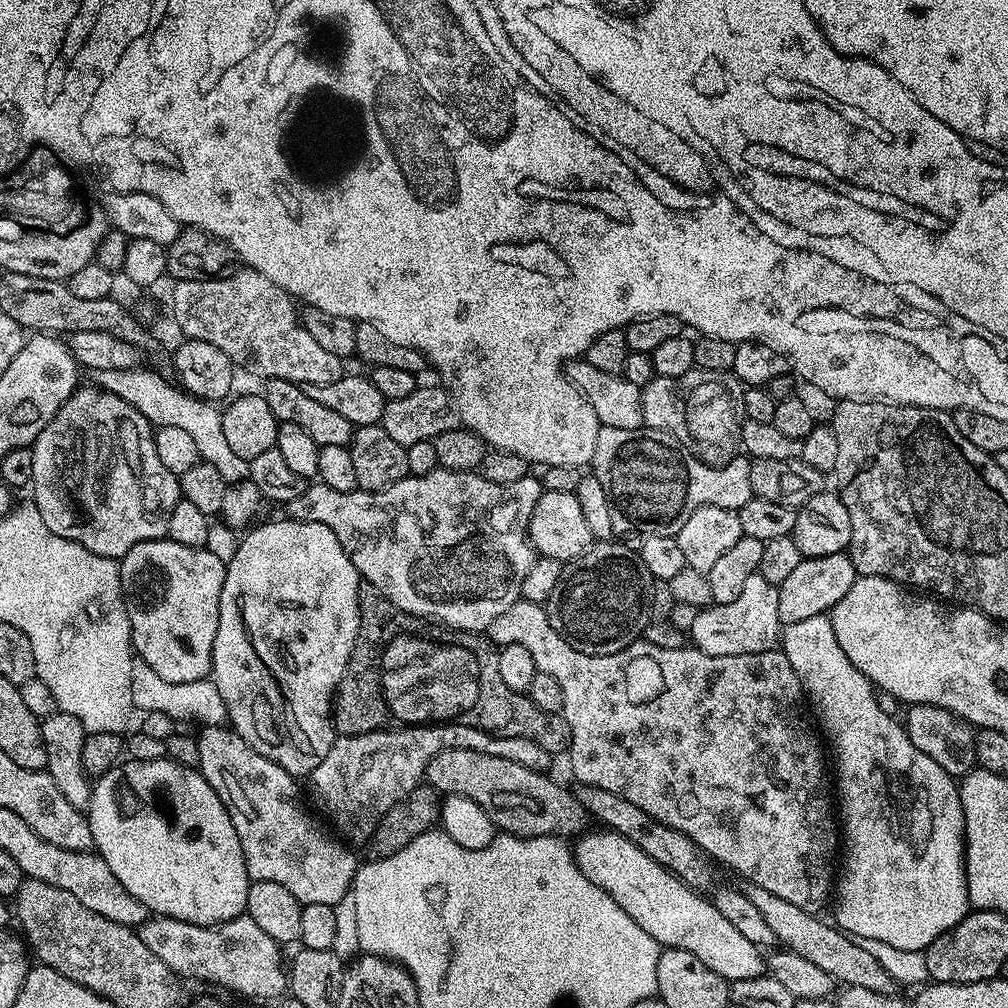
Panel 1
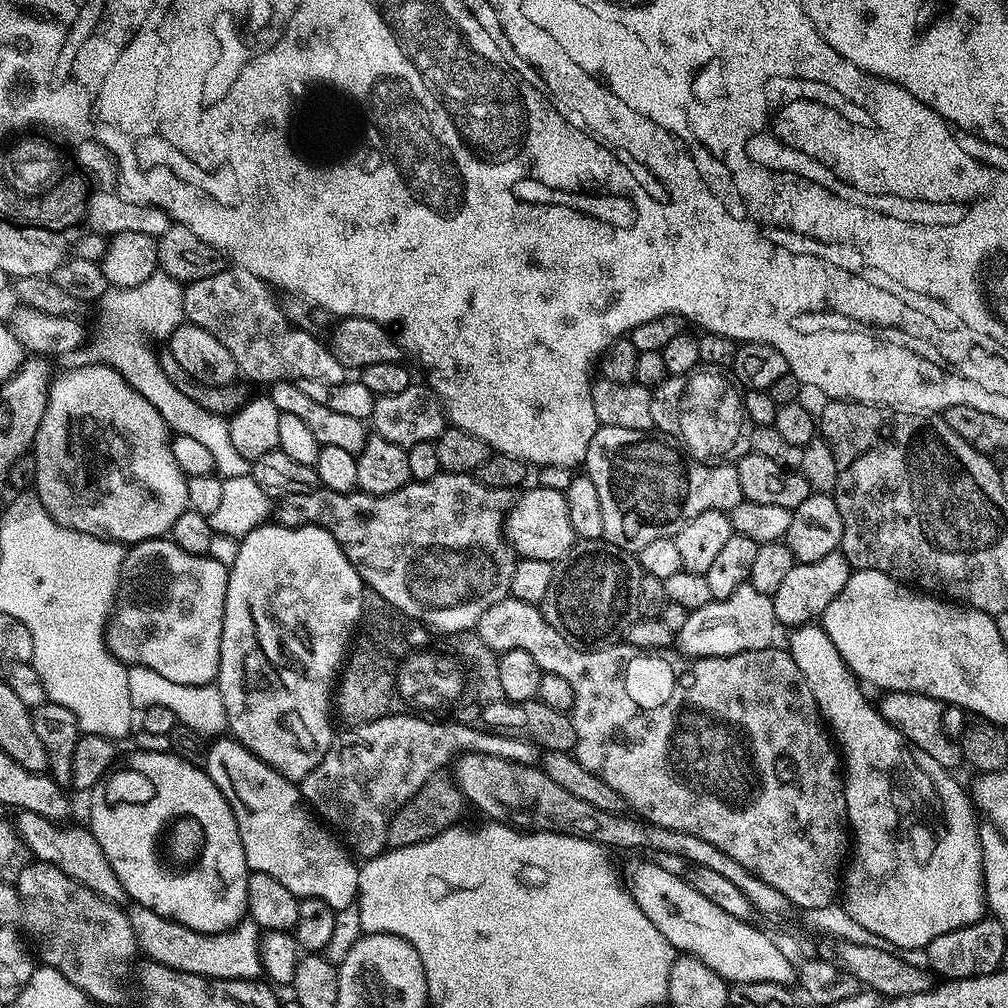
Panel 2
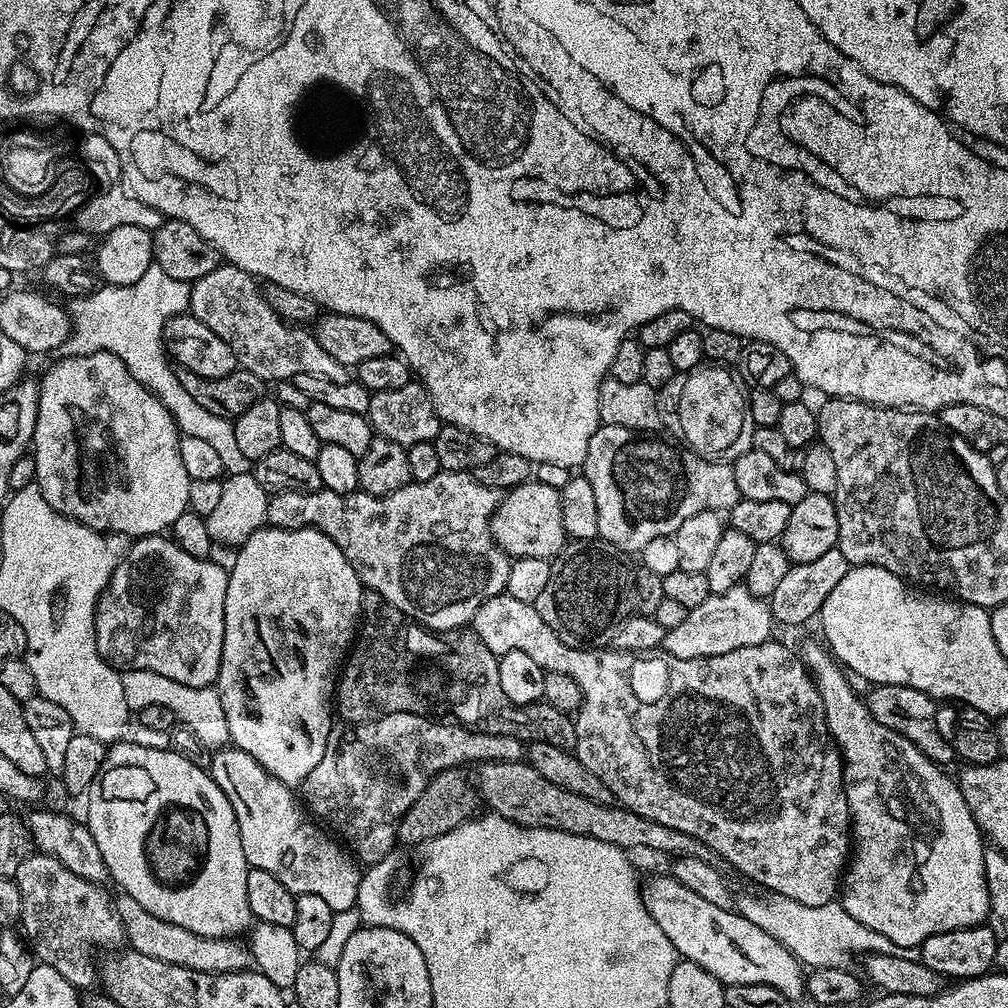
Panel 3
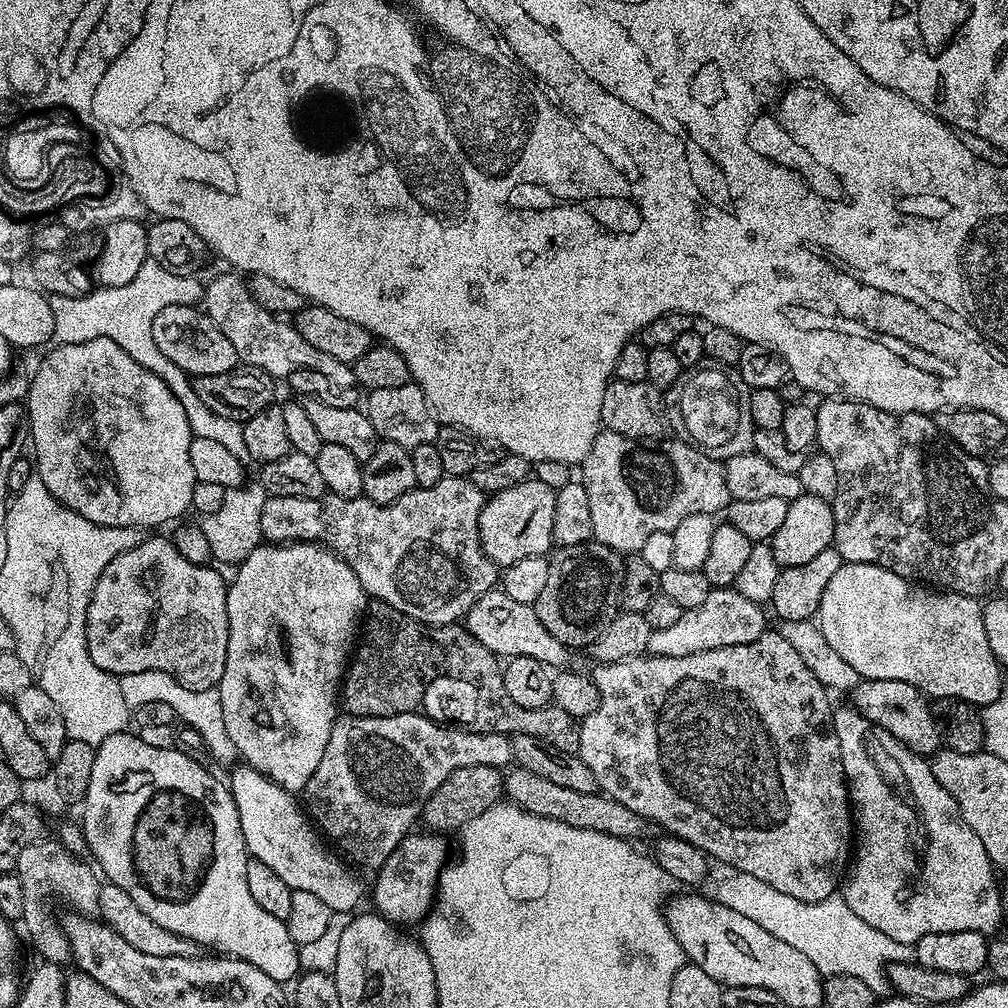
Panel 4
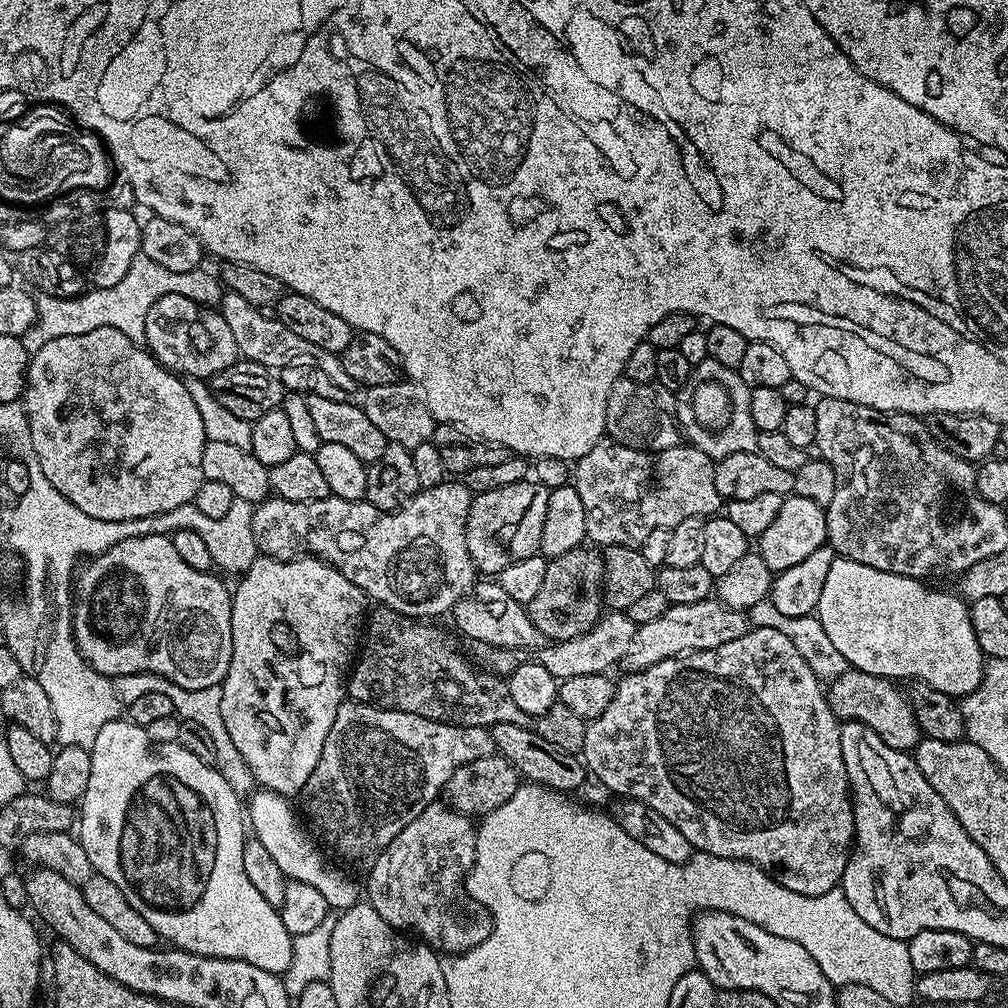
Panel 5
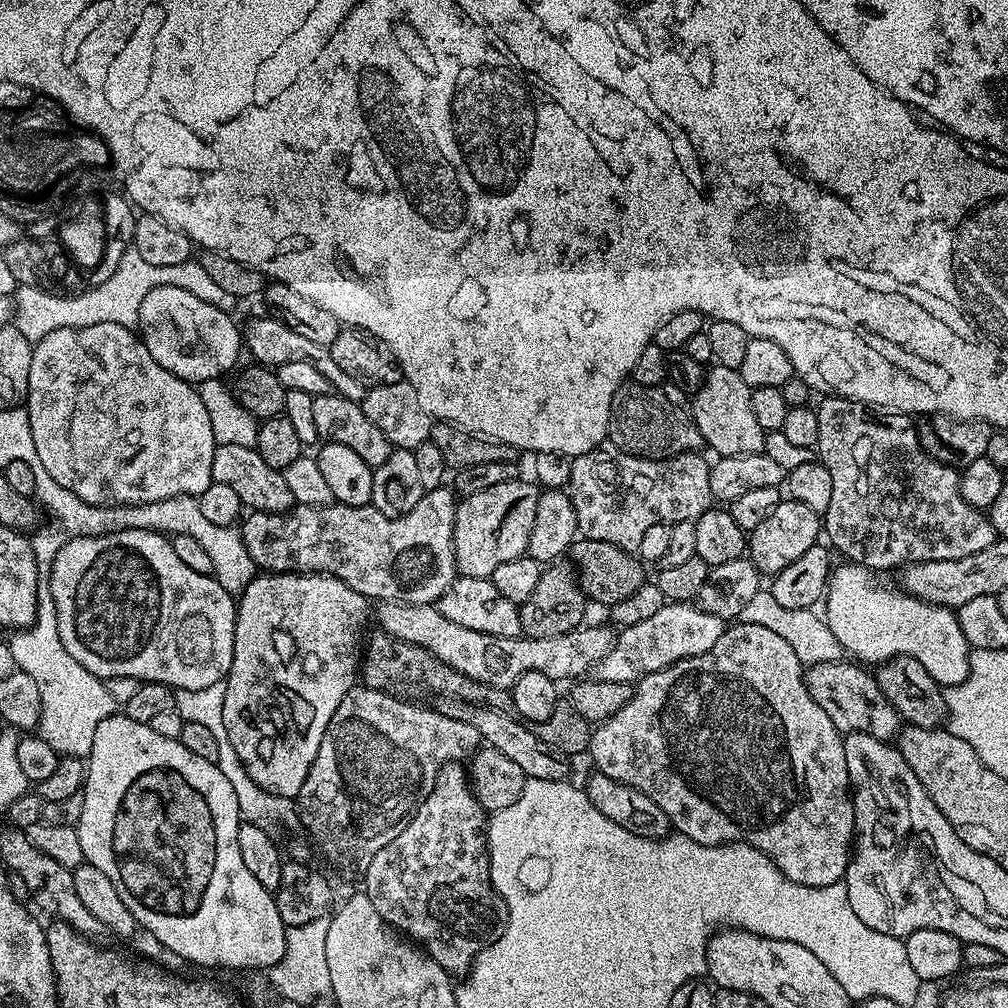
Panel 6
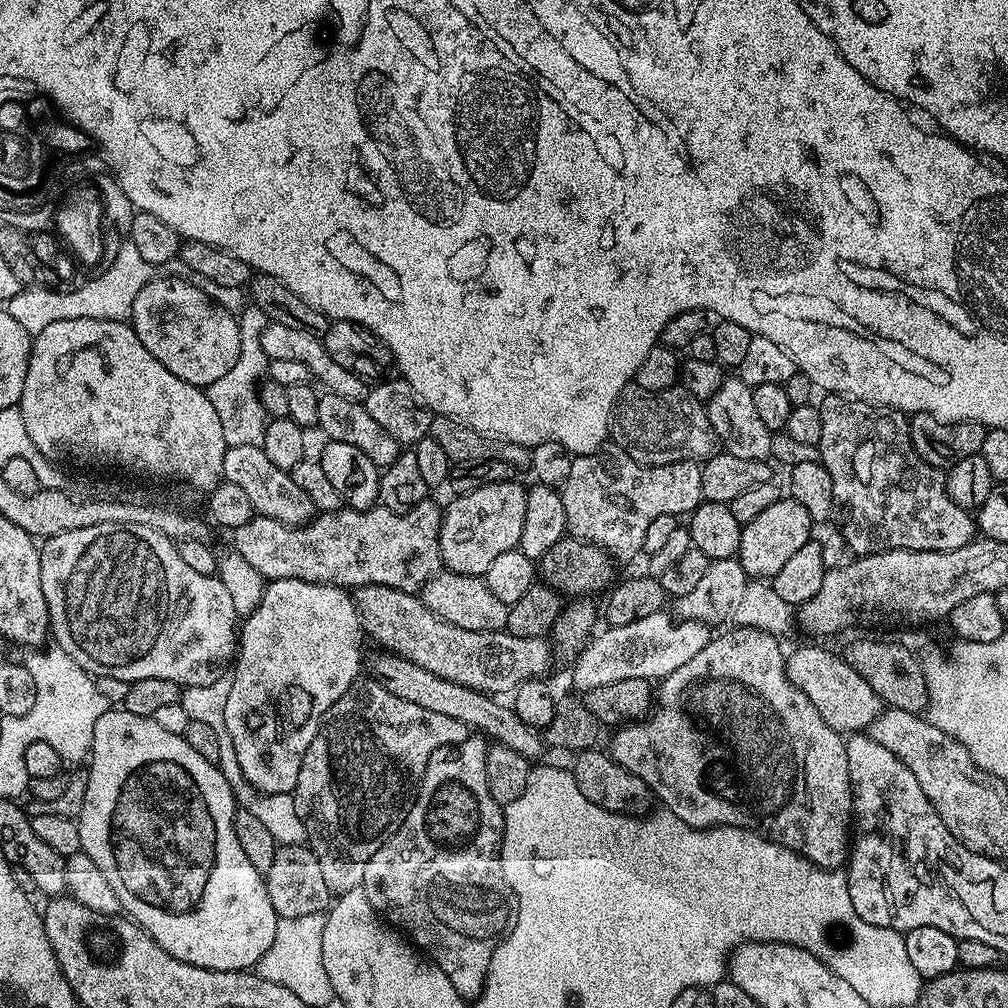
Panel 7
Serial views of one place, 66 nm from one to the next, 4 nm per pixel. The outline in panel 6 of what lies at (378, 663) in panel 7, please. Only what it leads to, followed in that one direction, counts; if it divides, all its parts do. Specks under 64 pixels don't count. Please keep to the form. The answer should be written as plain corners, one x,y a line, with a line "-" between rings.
444,698
439,702
441,704
438,704
438,711
450,718
458,718
458,722
470,722
470,726
474,726
474,730
478,730
481,741
489,748
502,750
502,754
506,754
506,758
512,759
524,771
525,777
533,776
547,780
569,779
569,757
550,746
546,746
546,742
542,742
542,738
538,738
536,731
515,715
509,714
507,716
507,711
467,704
464,700

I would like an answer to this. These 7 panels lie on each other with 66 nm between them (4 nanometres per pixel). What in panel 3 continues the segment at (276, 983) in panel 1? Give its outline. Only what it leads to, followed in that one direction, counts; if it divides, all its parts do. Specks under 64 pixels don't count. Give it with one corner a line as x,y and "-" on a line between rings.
123,894
117,897
114,907
131,951
146,954
146,958
158,958
158,962
170,962
174,966
186,966
186,970
198,970
206,974
243,972
253,963
249,945
239,944
239,939
194,934
194,930
186,930
186,926
174,926
174,922
162,922
162,918
154,918
154,914
150,914
150,910
142,910
134,898

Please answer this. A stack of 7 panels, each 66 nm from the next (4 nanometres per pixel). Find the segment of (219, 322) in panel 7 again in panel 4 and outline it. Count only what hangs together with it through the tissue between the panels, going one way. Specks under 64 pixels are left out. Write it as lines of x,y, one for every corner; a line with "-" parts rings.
175,304
161,310
158,318
154,318
154,342
158,342
158,350
162,350
174,366
191,377
226,374
238,364
230,338
226,338
226,334
222,334
199,307
190,304

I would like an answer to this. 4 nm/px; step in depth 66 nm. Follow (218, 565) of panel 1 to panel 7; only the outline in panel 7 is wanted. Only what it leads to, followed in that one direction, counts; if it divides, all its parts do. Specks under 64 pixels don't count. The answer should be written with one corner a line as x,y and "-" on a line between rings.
99,524
54,534
47,537
40,548
40,573
42,594
46,594
50,636
55,647
70,654
70,658
74,658
74,662
78,662
78,666
82,666
82,670
86,670
93,678
109,676
112,680
124,680
123,682
142,678
170,678
181,686
206,686
219,676
225,675
226,669
233,663
234,653
238,648
238,617
234,610
234,602
230,598
230,590
226,590
219,575
207,576
190,570
190,566
186,566
186,562
182,562
181,556
178,555
176,541
166,538
166,534
158,530
150,530
150,526

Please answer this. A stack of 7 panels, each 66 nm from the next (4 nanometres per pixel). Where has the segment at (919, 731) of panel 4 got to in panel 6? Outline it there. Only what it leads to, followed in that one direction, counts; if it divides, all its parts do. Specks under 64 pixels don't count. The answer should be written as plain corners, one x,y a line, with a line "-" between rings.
833,658
830,661
822,661
821,664
813,664
807,669
808,689
814,702
818,702
822,710
826,710
830,722
834,722
834,726
842,734
865,732
879,740
895,741
902,727
899,711
887,700
875,675
867,667
844,660

